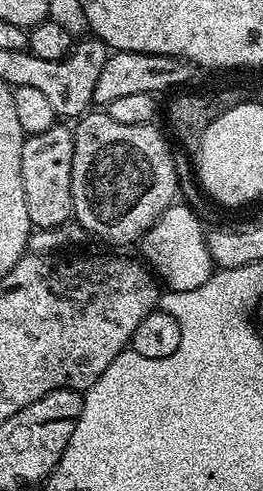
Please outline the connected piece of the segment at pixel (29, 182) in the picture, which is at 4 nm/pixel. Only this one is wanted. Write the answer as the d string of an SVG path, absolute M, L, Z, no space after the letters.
M55 122L48 130L44 130L35 136L27 136L24 146L20 150L20 178L24 182L24 206L28 206L28 218L35 229L60 228L69 225L74 214L74 207L72 206L72 150L74 149L74 134L69 127L65 128L62 124L65 123Z

